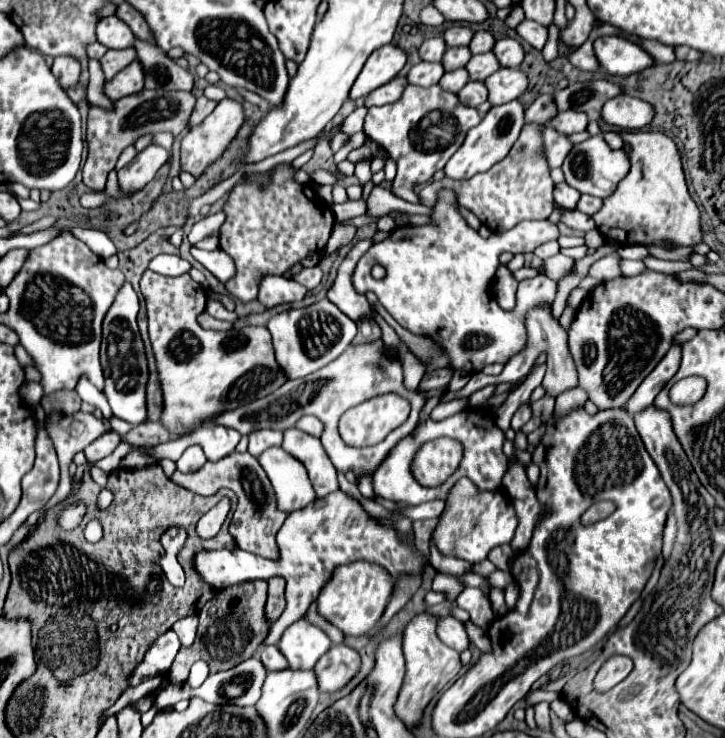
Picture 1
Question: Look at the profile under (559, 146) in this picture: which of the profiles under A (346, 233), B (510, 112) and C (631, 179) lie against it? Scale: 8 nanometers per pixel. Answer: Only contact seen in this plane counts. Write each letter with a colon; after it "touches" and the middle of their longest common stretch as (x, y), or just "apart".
A: apart
B: apart
C: apart

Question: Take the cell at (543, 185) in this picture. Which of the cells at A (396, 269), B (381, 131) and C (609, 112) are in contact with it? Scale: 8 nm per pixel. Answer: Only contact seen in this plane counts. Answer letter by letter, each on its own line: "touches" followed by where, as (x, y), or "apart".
A: touches (449, 188)
B: touches (419, 187)
C: apart

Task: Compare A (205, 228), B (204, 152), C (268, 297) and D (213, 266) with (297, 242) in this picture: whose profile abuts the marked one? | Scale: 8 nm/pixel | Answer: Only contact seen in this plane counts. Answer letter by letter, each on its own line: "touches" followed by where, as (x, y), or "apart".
A: touches (224, 219)
B: apart
C: touches (262, 276)
D: touches (233, 262)

